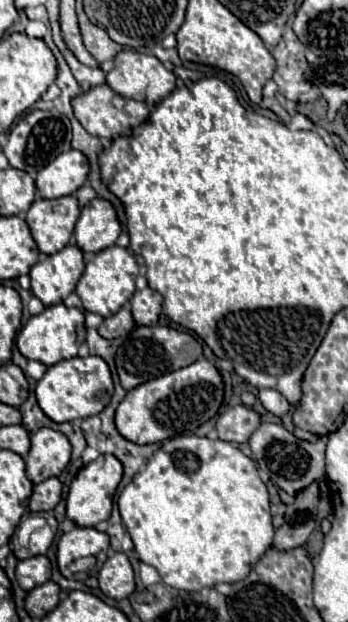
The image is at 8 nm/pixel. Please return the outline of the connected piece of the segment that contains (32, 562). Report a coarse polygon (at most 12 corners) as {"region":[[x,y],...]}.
{"region":[[46,556],[20,560],[16,580],[32,590],[50,580]]}

